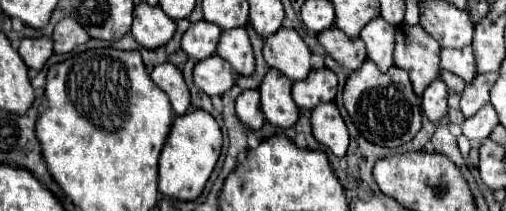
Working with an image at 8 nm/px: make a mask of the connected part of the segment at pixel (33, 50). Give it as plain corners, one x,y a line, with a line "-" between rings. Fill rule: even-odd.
23,38
19,44
19,54
29,68
41,70
49,56
53,54
51,38

